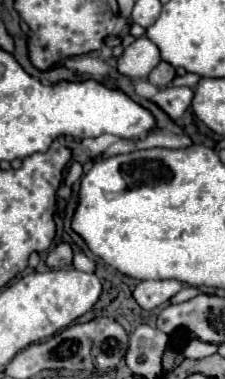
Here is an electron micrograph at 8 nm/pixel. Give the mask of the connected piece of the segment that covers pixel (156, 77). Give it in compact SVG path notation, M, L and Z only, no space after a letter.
M159 62L149 74L149 82L153 86L157 86L157 88L165 88L165 86L169 86L173 82L175 76L177 76L177 72L169 62Z

